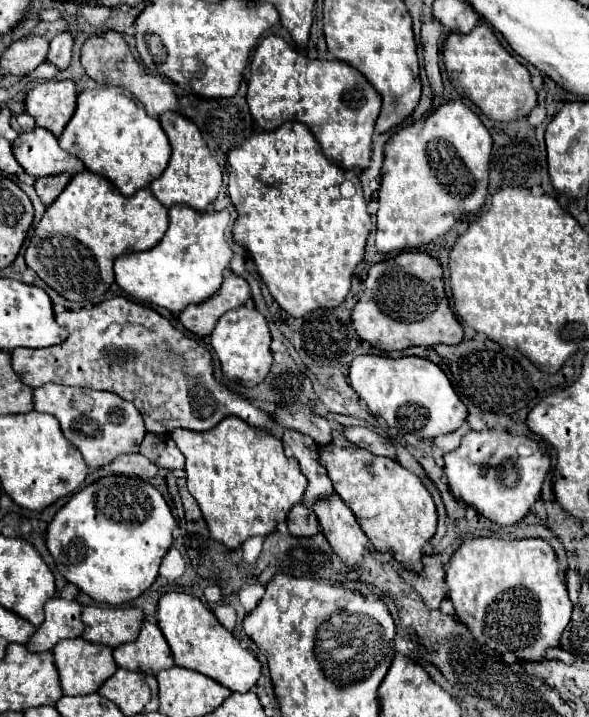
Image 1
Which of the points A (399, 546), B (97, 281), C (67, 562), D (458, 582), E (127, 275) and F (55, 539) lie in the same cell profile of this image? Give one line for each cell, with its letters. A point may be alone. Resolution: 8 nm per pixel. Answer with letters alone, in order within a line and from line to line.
A
B
C F
D
E

